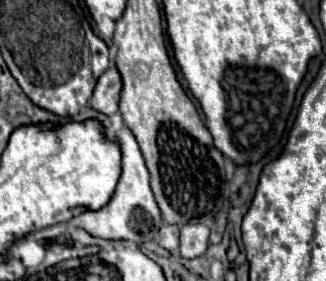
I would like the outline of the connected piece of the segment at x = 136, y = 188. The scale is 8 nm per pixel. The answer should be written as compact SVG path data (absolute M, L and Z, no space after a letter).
M120 129L114 133L114 139L120 141L122 147L122 177L118 181L118 187L106 207L100 211L84 211L76 215L70 225L80 227L92 237L110 239L110 241L134 241L134 243L148 243L158 235L158 227L162 227L160 209L154 201L152 189L150 189L150 175L144 163L144 157L138 149L138 143L130 129Z

